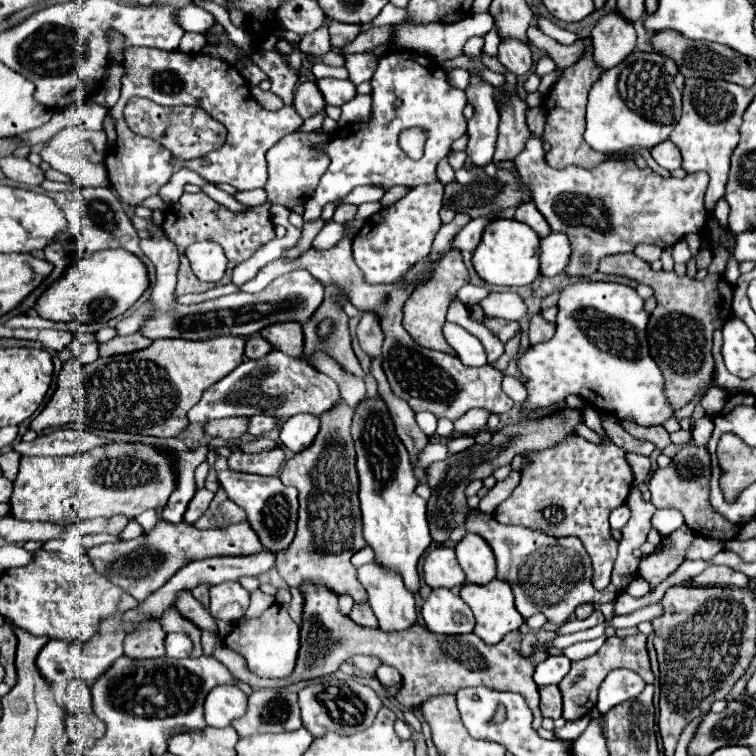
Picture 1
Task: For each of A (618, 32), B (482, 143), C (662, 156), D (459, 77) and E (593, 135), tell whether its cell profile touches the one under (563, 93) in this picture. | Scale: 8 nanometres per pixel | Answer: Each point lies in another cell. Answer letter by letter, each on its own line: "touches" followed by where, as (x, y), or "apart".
A: touches (593, 56)
B: apart
C: apart
D: apart
E: touches (584, 121)

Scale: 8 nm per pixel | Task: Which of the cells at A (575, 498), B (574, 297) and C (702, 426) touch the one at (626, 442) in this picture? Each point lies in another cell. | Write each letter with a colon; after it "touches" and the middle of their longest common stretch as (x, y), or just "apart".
A: touches (610, 437)
B: touches (612, 416)
C: apart

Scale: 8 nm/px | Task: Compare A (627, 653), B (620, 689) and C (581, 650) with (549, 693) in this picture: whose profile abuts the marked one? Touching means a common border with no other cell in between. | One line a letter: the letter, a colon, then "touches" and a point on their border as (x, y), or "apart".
A: touches (562, 700)
B: apart
C: apart

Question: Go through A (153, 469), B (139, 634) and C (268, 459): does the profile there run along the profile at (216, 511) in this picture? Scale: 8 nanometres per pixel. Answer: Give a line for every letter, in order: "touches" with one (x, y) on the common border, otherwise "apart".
A: apart
B: apart
C: apart

